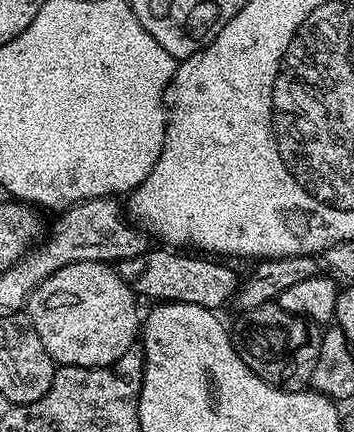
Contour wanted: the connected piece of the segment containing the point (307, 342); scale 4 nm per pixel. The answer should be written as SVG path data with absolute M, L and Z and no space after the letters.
M279 302L264 303L252 311L244 311L241 319L234 327L236 352L250 365L250 369L258 377L262 377L270 385L281 387L283 391L303 391L311 384L314 365L318 365L318 349L320 348L321 328L315 323L298 317L294 313L286 313Z

